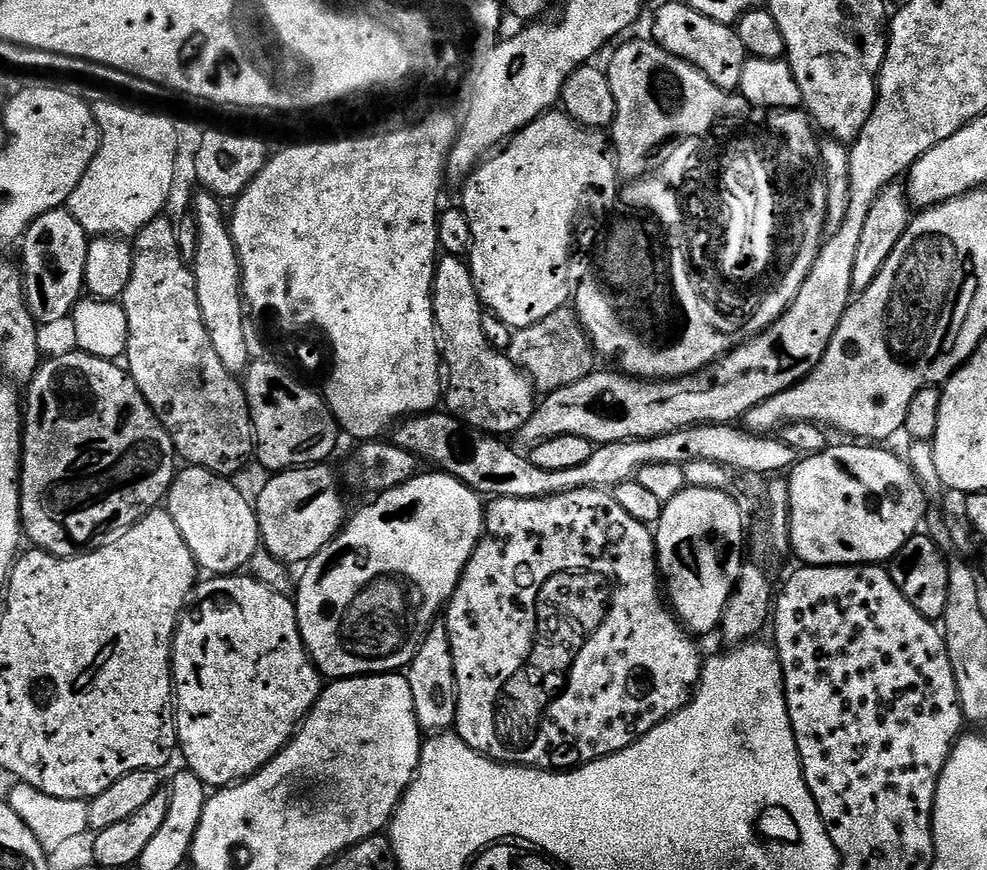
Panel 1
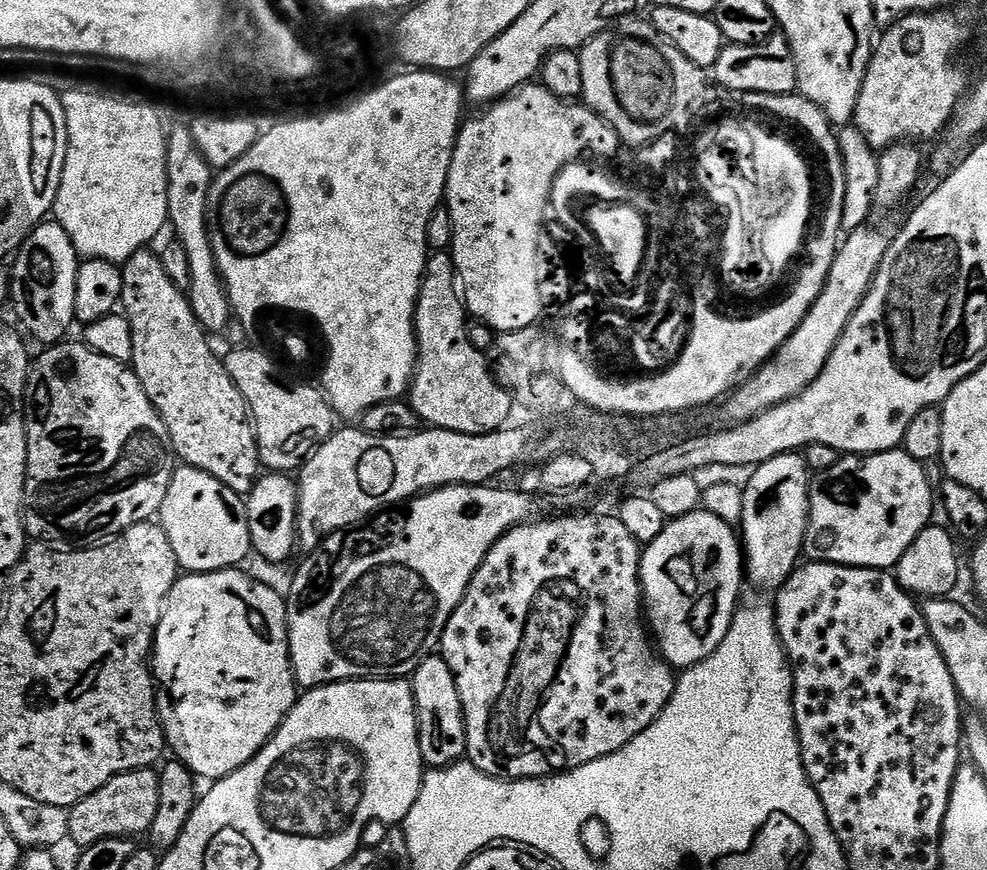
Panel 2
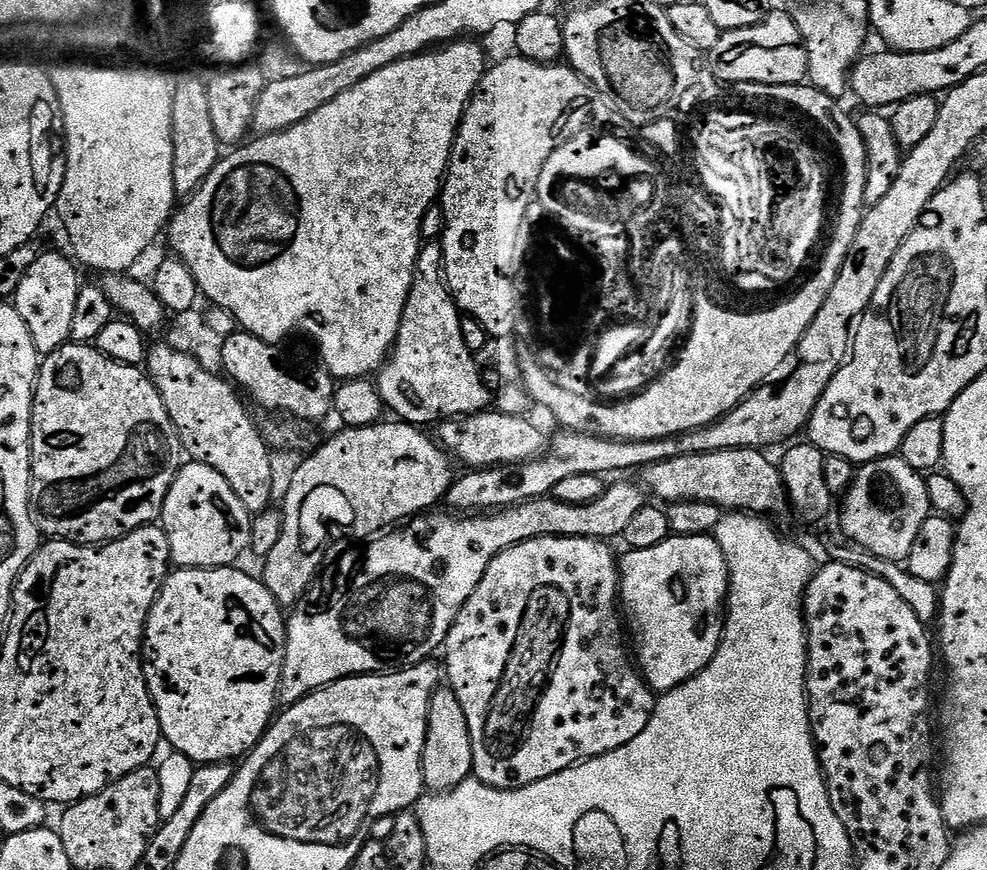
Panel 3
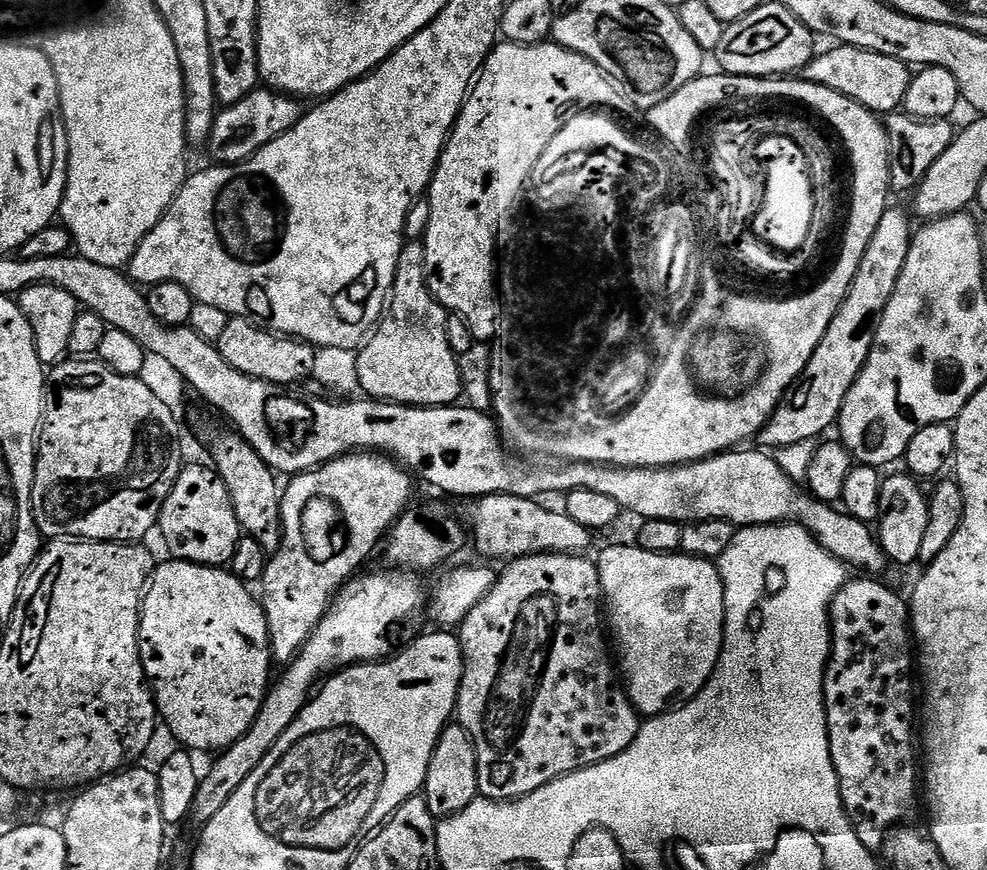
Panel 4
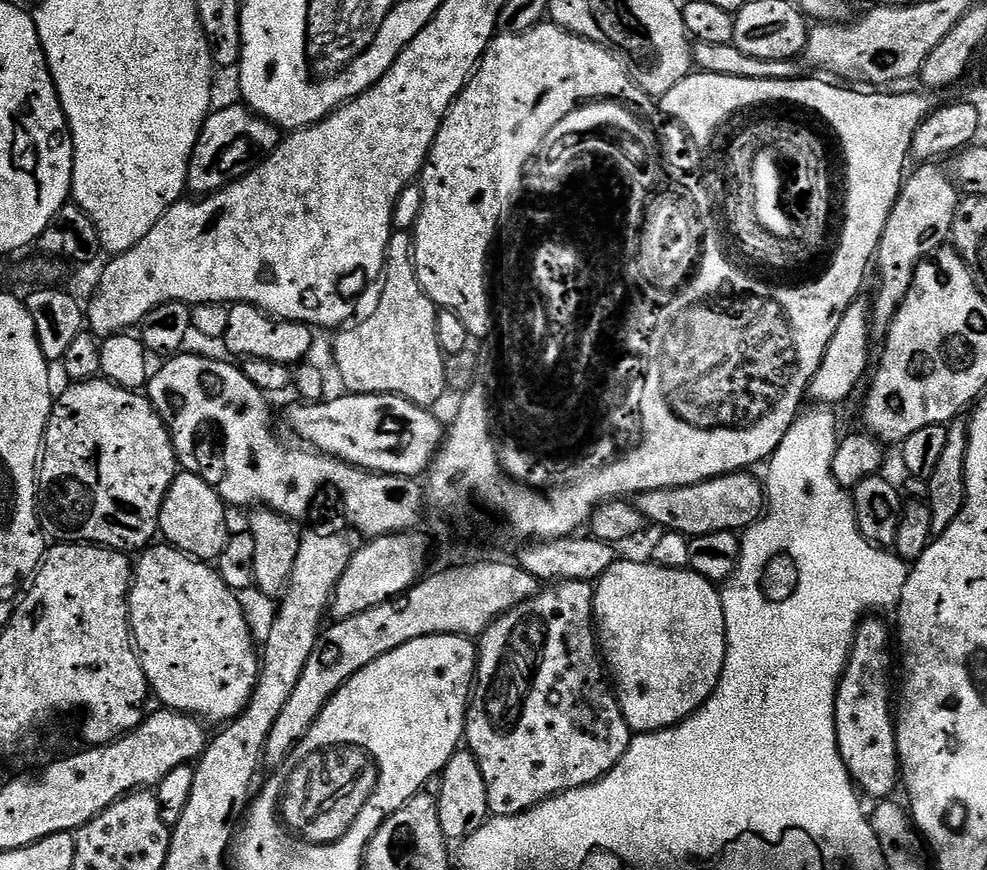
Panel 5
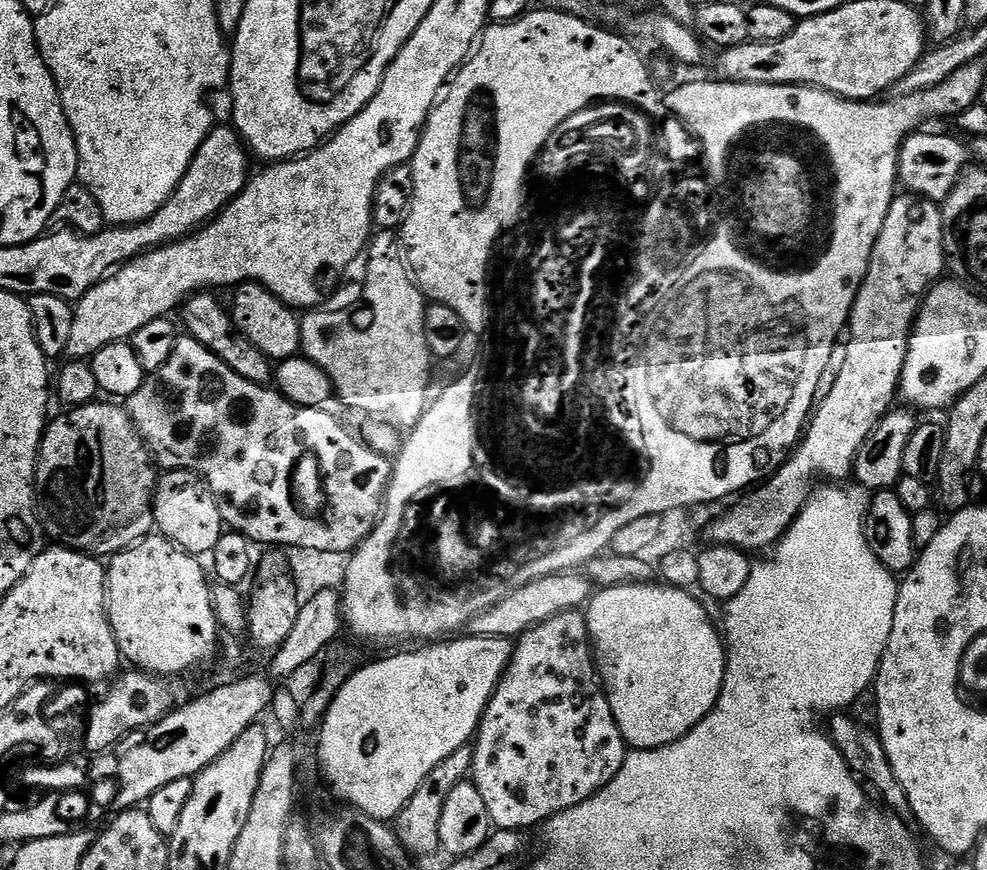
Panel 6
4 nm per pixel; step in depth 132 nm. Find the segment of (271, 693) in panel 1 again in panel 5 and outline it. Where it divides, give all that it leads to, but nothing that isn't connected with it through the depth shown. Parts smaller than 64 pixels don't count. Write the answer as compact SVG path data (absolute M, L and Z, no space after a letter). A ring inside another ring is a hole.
M164 542L151 548L141 551L140 561L135 561L126 601L130 635L151 695L155 699L157 696L165 709L195 716L204 722L234 720L248 707L261 666L257 647L255 650L252 646L252 632L244 617L244 608L240 605L241 597L221 582L215 567L185 556Z

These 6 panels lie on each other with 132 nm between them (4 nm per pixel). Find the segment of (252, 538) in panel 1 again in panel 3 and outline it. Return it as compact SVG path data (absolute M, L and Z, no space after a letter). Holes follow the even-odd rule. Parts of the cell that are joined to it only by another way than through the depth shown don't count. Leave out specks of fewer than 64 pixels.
M188 462L181 467L166 494L162 513L162 527L170 542L172 564L176 568L226 568L237 563L236 559L249 551L252 543L253 513L242 506L238 494L230 490L230 482L205 464Z

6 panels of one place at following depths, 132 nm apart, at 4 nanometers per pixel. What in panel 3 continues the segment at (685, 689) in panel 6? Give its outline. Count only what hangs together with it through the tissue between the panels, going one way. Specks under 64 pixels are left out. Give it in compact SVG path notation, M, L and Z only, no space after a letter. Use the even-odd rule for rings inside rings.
M669 535L667 540L658 542L658 546L650 546L646 550L638 550L637 548L625 551L625 556L621 555L618 560L620 570L620 594L619 599L622 601L623 611L626 613L626 620L632 623L632 632L630 628L630 636L636 640L640 640L640 660L638 656L638 667L644 677L644 680L652 689L653 693L663 694L674 690L682 682L686 682L690 678L694 678L701 672L705 666L714 658L714 654L720 645L720 636L724 633L724 616L722 613L726 608L728 599L728 563L722 554L722 550L718 546L715 535L706 536L678 536Z

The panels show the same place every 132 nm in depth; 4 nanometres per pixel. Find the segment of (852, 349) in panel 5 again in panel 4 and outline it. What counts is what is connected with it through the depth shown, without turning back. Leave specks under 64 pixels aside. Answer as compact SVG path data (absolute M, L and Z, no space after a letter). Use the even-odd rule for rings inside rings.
M890 206L882 214L878 228L874 230L874 238L870 238L870 246L866 246L866 254L862 254L862 262L858 266L858 274L854 274L854 282L826 334L822 334L822 342L818 342L818 350L810 358L806 370L791 388L785 392L772 411L772 416L764 423L758 435L759 447L764 450L775 450L794 446L794 442L806 442L823 437L828 427L835 425L840 419L840 411L846 402L846 394L850 386L858 378L860 371L866 366L868 355L872 349L874 321L884 311L894 286L902 274L902 266L906 266L906 254L912 245L914 227L902 209Z

